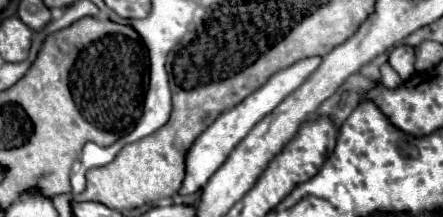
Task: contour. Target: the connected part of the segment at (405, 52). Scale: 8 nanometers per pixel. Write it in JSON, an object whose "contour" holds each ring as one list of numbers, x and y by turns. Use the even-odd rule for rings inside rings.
{"contour":[[396,45,392,51,390,51,390,57,388,57,388,63,398,71,398,75,406,81,414,75,414,55,416,55,416,49,410,47,410,45]]}

